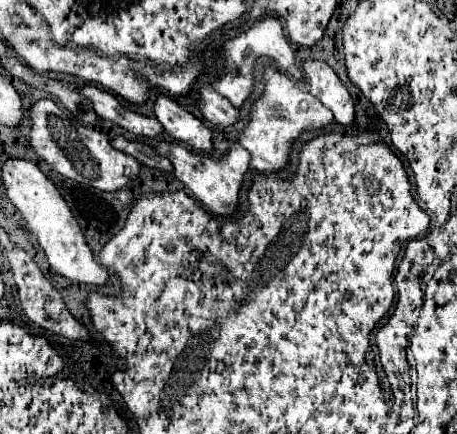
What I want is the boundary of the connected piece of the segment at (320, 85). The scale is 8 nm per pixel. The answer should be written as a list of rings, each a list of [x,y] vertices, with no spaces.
[[[305,61],[303,71],[309,79],[309,93],[333,111],[337,123],[351,125],[355,119],[353,99],[335,71],[323,61]]]

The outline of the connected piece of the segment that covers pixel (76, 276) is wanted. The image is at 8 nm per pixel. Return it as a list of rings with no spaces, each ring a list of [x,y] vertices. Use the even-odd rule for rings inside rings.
[[[9,159],[3,165],[3,183],[7,187],[7,197],[11,203],[21,211],[25,217],[31,233],[37,237],[39,245],[43,247],[49,265],[55,273],[63,275],[69,281],[77,283],[89,283],[103,287],[109,281],[109,273],[103,265],[97,263],[93,257],[91,247],[85,241],[85,235],[73,217],[69,205],[61,197],[59,189],[53,185],[53,181],[31,161],[25,159]]]

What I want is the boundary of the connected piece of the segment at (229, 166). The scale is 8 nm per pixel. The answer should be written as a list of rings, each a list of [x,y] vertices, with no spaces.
[[[159,143],[157,153],[165,155],[173,163],[173,175],[195,195],[197,201],[201,201],[211,213],[215,215],[235,215],[237,213],[237,203],[239,203],[239,191],[243,185],[243,179],[249,171],[249,161],[251,155],[247,149],[243,149],[239,143],[233,143],[229,153],[223,159],[213,159],[205,153],[193,153],[177,143]]]

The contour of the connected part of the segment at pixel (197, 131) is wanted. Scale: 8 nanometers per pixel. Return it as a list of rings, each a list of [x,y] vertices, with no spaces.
[[[159,95],[155,101],[155,117],[163,125],[163,129],[175,139],[183,141],[199,151],[211,153],[213,151],[213,133],[209,127],[205,127],[195,115],[185,111],[179,103],[173,99]]]

